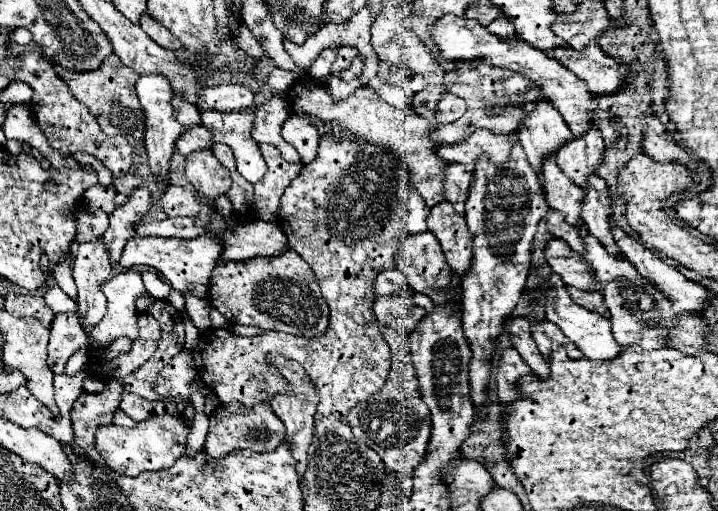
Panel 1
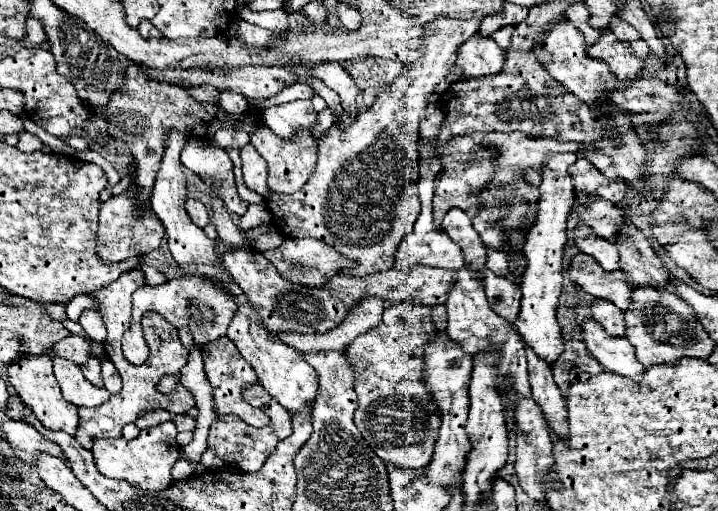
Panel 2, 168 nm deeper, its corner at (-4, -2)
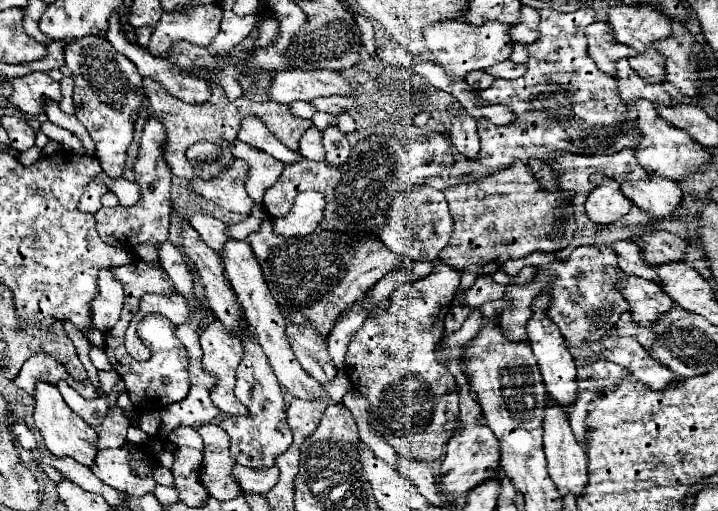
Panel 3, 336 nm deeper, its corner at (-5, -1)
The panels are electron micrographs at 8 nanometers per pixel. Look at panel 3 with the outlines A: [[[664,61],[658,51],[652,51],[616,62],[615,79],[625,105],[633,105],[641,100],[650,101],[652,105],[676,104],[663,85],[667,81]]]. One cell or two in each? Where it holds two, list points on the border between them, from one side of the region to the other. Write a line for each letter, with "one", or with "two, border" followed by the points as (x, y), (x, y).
A: two, border (629, 59), (629, 65), (646, 81), (662, 85)

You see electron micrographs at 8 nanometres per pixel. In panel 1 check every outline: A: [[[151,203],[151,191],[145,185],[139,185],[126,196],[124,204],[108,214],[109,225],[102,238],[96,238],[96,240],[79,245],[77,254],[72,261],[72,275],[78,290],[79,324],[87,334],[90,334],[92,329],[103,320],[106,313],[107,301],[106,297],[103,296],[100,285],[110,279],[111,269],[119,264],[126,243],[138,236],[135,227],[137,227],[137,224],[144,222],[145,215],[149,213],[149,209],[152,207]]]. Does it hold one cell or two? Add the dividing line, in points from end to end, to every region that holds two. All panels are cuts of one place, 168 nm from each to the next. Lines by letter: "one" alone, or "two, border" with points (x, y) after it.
A: two, border (102, 237), (107, 252), (112, 266)

